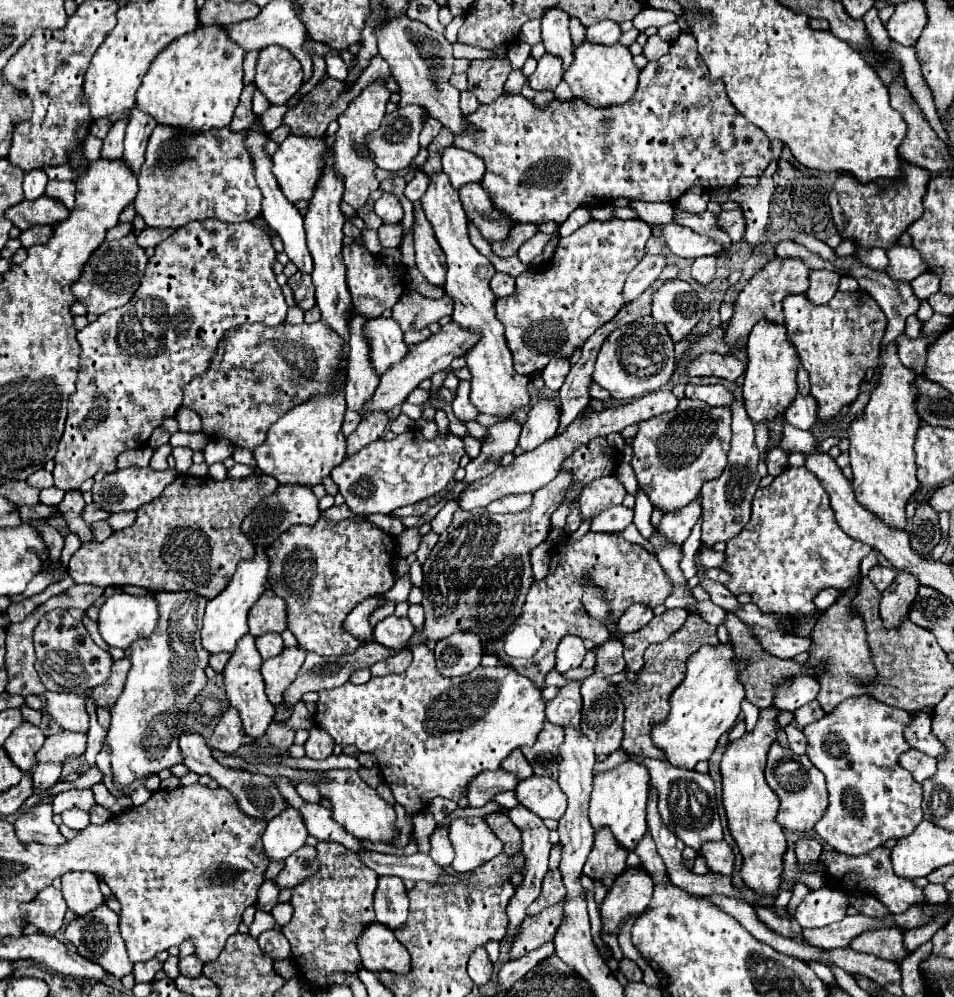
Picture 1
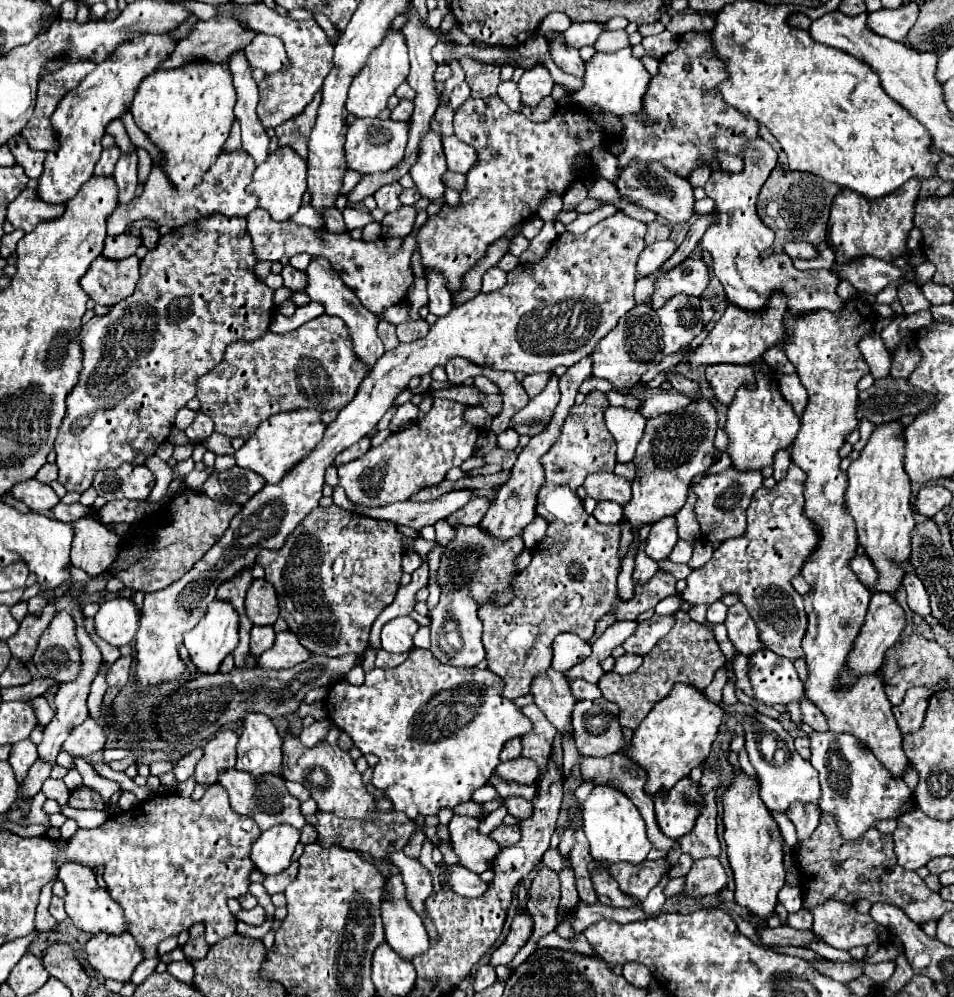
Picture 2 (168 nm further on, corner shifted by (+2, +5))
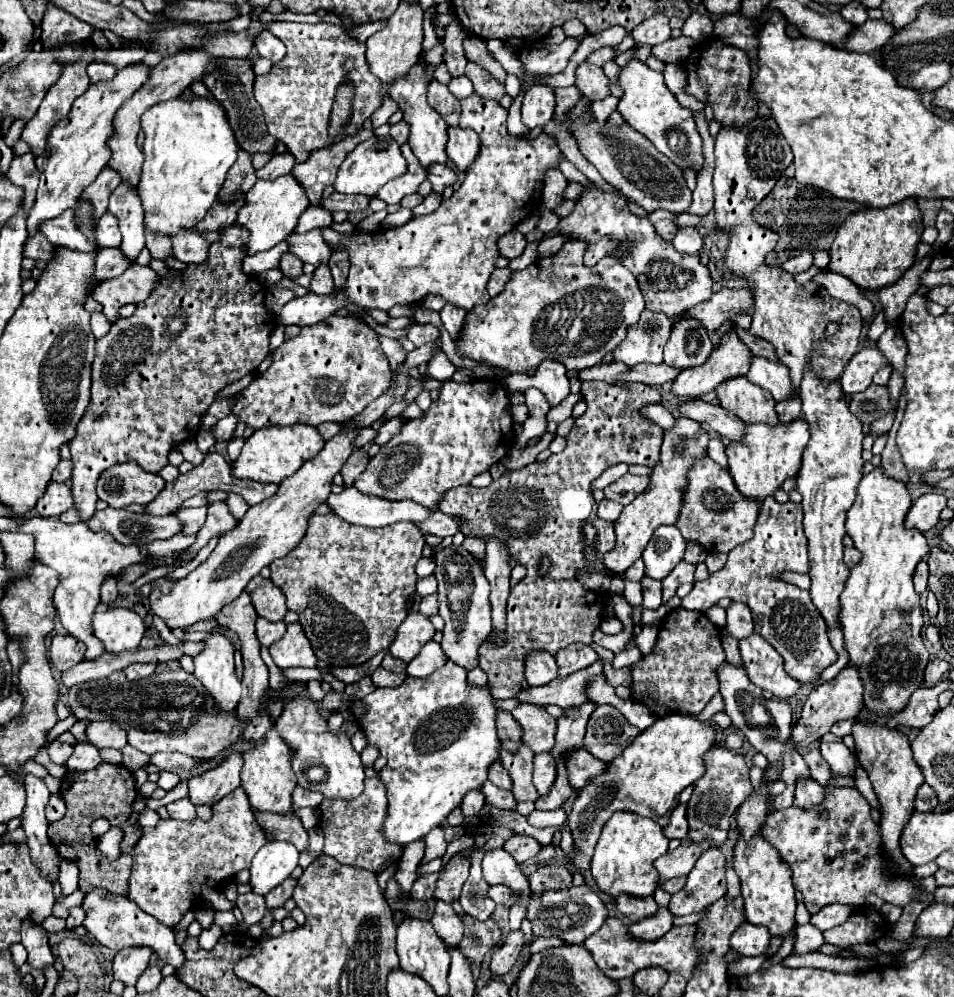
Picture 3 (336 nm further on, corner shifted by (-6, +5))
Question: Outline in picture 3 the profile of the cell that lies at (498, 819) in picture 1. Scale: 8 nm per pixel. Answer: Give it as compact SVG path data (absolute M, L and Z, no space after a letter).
M514 835L506 841L504 849L518 861L518 863L524 863L528 859L532 859L542 847L540 843L534 839L534 837L524 837L524 835Z

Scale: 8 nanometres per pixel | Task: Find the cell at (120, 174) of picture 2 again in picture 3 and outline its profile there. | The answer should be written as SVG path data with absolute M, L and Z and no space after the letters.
M124 183L120 187L116 187L116 191L110 197L108 211L118 219L118 227L122 233L120 251L130 261L136 261L140 251L146 247L144 227L142 227L142 213L144 211L142 211L140 197L138 197L136 189L134 187L130 189Z

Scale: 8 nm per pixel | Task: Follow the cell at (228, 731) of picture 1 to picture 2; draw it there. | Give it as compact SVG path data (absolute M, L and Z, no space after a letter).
M220 731L204 745L204 757L198 761L194 777L198 783L212 785L218 781L218 773L234 767L236 763L238 735L234 731Z

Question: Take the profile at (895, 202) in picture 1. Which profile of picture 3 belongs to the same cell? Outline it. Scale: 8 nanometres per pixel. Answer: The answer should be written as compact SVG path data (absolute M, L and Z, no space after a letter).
M916 199L902 201L900 205L890 205L888 209L864 209L858 213L852 213L846 217L846 221L840 225L836 239L830 247L830 265L828 269L834 273L840 273L848 277L854 285L858 285L862 291L880 291L892 283L896 283L916 261L916 245L920 243L924 225L922 215L916 205Z

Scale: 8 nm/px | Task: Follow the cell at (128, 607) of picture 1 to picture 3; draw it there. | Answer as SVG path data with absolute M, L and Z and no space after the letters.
M112 607L104 613L94 613L92 633L104 643L106 653L120 653L136 649L146 633L146 627L134 611Z

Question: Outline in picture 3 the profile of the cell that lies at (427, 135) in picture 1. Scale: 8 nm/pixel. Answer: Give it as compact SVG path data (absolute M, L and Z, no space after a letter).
M454 19L445 29L446 34L443 38L444 45L444 63L450 71L452 77L464 75L464 67L468 63L464 55L463 40L468 36L468 31Z

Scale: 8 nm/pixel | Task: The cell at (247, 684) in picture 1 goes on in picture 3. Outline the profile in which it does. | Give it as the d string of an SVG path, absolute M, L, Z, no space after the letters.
M270 729L256 749L244 753L242 785L240 785L256 811L270 811L278 815L292 813L292 791L296 787L296 775L290 769L290 747L280 739L276 729Z

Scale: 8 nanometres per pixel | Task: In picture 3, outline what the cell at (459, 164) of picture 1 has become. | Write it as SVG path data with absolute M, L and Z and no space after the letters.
M448 127L448 143L446 143L446 155L452 159L458 169L466 171L468 165L478 157L480 141L478 135L472 129L462 127Z

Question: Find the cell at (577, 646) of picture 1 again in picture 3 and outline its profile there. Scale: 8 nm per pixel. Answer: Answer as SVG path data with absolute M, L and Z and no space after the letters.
M584 643L568 645L568 647L560 649L554 657L558 663L558 677L568 677L580 669L586 669L588 665L592 665L598 659L596 651Z

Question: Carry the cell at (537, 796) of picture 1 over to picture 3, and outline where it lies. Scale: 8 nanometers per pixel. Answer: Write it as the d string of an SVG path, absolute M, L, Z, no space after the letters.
M494 761L494 763L492 763L492 769L488 769L488 779L490 779L496 787L502 787L502 789L512 789L510 775L508 775L508 771L500 765L500 761Z

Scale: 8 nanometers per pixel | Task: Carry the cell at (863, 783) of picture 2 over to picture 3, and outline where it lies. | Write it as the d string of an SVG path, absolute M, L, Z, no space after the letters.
M820 743L822 757L830 763L836 775L854 775L858 759L848 751L844 743Z

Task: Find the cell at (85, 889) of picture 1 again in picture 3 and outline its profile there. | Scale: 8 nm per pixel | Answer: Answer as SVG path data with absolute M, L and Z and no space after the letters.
M94 889L86 895L82 903L86 911L84 927L96 937L98 943L106 945L108 949L120 951L126 947L150 947L164 963L170 963L172 967L180 967L184 963L184 953L174 941L174 931L166 925L160 925L152 915L144 913L138 905L134 905L126 897L114 897L112 893L104 889Z

